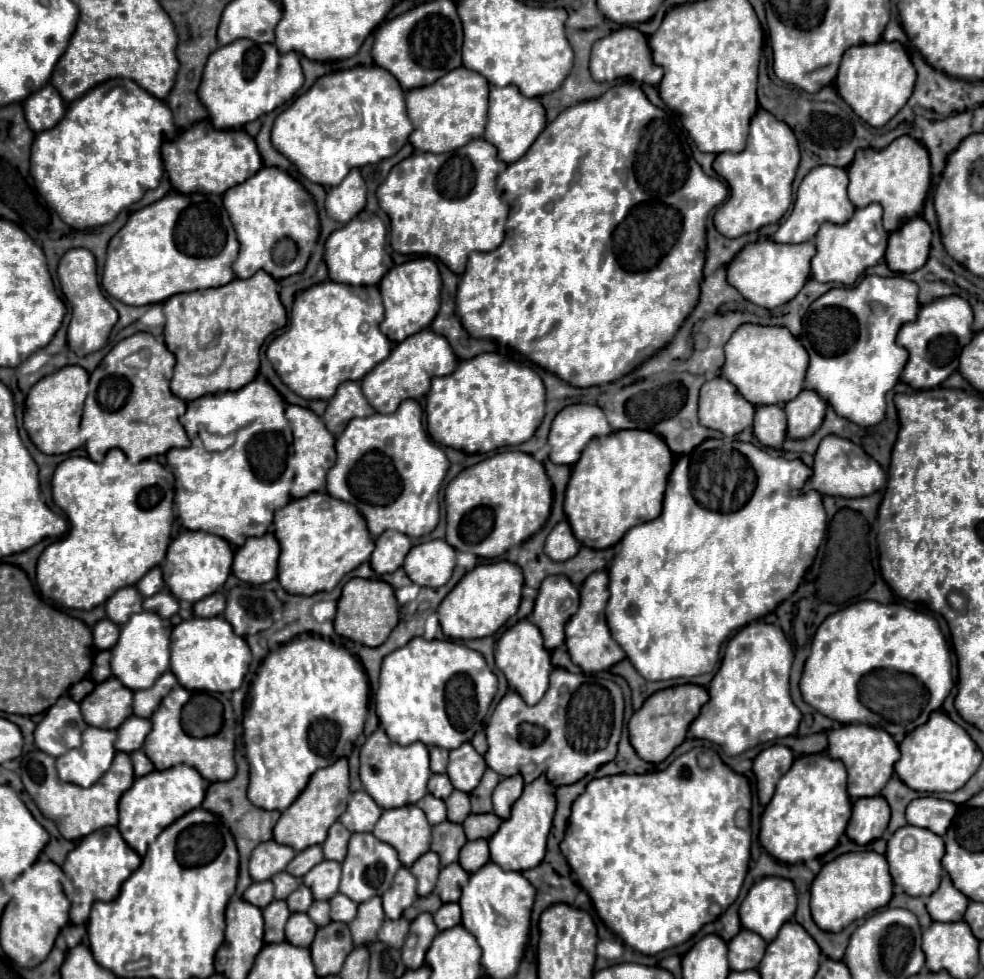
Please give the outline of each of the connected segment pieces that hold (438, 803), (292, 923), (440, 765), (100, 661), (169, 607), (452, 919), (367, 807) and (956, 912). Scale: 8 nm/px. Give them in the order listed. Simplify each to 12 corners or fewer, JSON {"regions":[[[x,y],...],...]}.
{"regions":[[[426,794],[416,806],[436,826],[446,820],[444,800]],[[304,912],[286,924],[286,942],[310,948],[316,924]],[[430,746],[430,770],[444,774],[448,752]],[[98,652],[90,678],[98,684],[110,678],[110,652]],[[162,590],[144,598],[144,610],[170,618],[178,612],[178,600]],[[444,904],[434,914],[440,932],[460,924],[460,906]],[[354,792],[340,822],[350,832],[372,832],[382,810]],[[946,874],[926,900],[936,922],[960,922],[968,898]]]}

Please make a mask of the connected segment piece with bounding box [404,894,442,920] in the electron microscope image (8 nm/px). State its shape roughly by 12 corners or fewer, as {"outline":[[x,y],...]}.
{"outline":[[436,894],[418,898],[404,910],[406,920],[414,920],[418,914],[434,914],[442,906]]}

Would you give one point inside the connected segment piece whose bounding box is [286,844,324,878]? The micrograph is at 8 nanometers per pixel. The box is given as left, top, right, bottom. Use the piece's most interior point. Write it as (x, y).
(303, 861)

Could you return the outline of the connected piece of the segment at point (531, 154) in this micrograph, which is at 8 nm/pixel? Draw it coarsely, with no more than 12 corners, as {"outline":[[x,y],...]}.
{"outline":[[626,82],[498,176],[456,310],[576,388],[698,304],[728,196]]}

